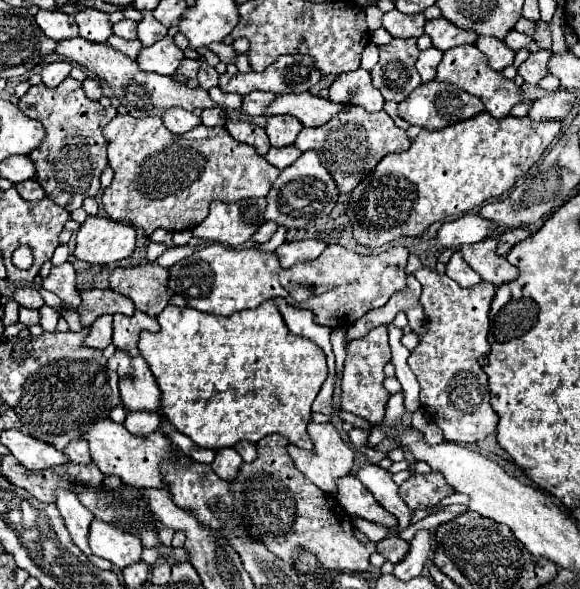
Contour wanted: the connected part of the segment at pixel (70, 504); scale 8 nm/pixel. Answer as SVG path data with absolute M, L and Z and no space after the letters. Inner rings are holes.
M70 490L56 492L56 506L68 526L68 532L70 532L74 544L90 558L92 564L96 564L98 568L104 568L104 570L112 570L112 564L108 560L94 556L88 546L88 530L90 530L90 522L94 516L90 514L90 510L86 510L86 506L82 506L78 496Z

